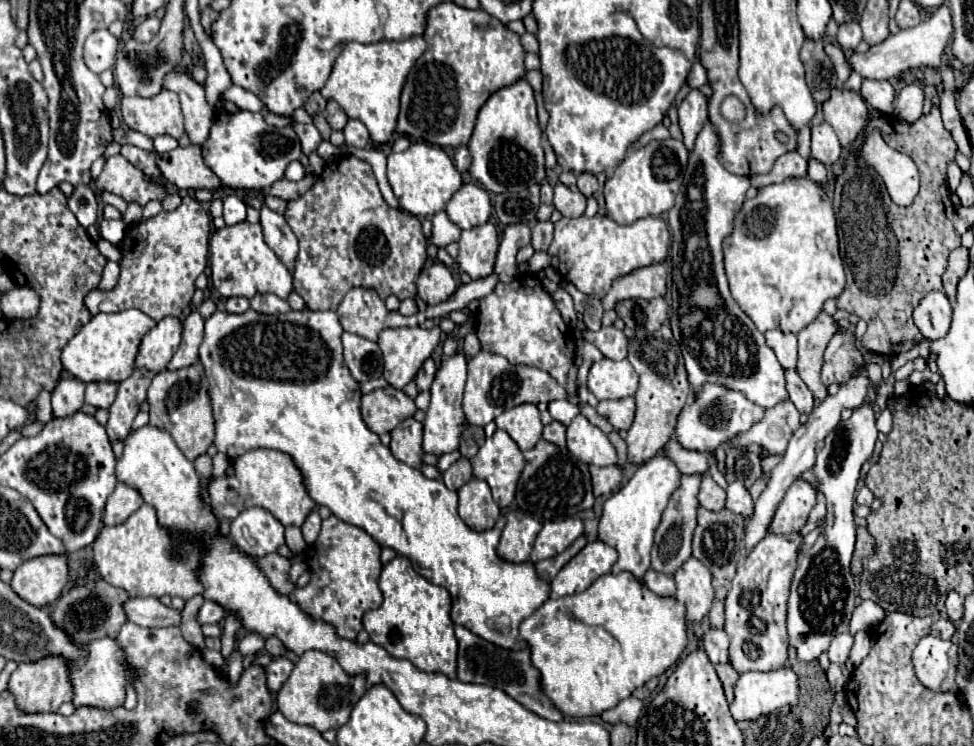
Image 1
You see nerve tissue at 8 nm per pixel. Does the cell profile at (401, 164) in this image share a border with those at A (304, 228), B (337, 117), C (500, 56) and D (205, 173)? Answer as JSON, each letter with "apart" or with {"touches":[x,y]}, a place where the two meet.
{"A":{"touches":[410,213]},"B":"apart","C":{"touches":[430,143]},"D":"apart"}

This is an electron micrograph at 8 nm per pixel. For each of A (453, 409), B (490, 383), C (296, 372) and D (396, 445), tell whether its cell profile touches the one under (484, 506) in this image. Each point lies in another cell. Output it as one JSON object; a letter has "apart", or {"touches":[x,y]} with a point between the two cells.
{"A":"apart","B":"apart","C":{"touches":[465,522]},"D":"apart"}

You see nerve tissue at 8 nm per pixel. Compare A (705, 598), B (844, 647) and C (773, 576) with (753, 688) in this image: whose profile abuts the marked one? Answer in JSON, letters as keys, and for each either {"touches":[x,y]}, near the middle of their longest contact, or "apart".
{"A":"apart","B":"apart","C":{"touches":[761,671]}}

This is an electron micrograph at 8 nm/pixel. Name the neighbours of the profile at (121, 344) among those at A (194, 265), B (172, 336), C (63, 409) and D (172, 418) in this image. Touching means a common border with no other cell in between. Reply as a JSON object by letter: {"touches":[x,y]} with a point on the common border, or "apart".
{"A":{"touches":[127,309]},"B":{"touches":[139,345]},"C":{"touches":[78,379]},"D":"apart"}

